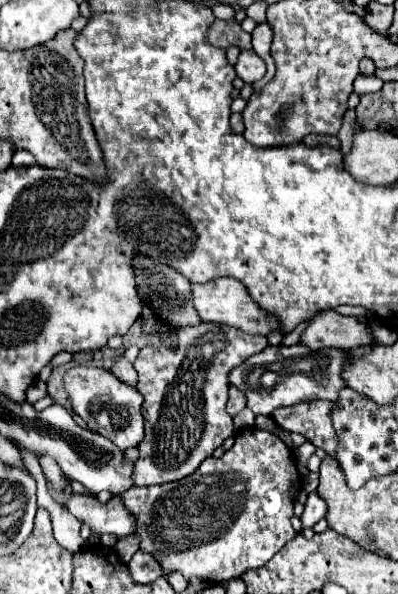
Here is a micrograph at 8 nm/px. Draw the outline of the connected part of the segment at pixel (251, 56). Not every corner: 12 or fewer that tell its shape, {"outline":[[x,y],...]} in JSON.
{"outline":[[243,51],[235,71],[245,83],[265,75],[265,63],[255,51]]}

